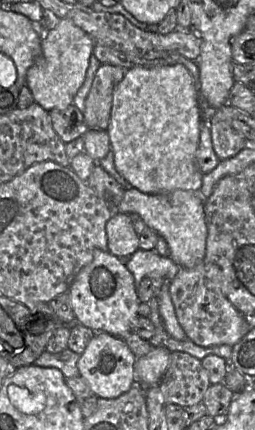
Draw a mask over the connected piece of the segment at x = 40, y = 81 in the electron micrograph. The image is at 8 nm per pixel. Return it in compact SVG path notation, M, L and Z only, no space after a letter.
M61 19L54 29L42 37L41 54L28 69L26 75L26 86L31 91L34 102L48 112L52 110L62 111L68 108L73 103L75 95L85 80L94 45L94 39L69 19Z

